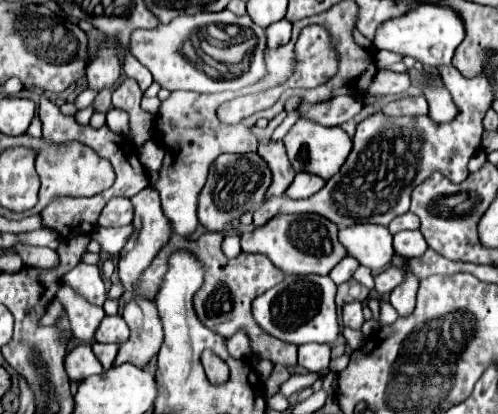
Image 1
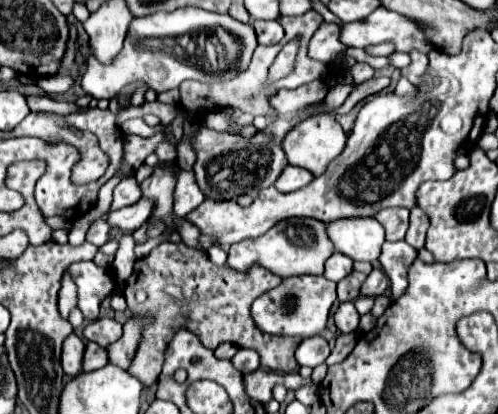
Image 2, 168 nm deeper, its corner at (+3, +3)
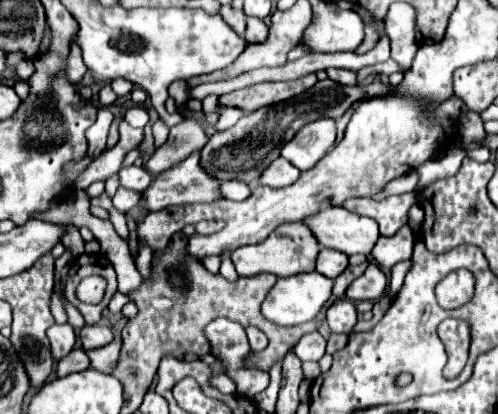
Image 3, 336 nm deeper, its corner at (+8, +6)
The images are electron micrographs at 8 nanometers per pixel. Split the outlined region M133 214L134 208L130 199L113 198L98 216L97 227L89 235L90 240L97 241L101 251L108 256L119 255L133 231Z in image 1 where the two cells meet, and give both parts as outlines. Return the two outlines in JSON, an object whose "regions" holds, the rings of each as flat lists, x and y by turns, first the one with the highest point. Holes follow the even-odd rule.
{"regions":[[[115,197,106,204,98,216,97,226,100,227,125,227,133,220,134,208,130,199]],[[132,224,125,227,95,227,89,235,90,240,97,241,100,244,101,251,107,253,108,256,119,255,124,244,130,239,133,231]]]}

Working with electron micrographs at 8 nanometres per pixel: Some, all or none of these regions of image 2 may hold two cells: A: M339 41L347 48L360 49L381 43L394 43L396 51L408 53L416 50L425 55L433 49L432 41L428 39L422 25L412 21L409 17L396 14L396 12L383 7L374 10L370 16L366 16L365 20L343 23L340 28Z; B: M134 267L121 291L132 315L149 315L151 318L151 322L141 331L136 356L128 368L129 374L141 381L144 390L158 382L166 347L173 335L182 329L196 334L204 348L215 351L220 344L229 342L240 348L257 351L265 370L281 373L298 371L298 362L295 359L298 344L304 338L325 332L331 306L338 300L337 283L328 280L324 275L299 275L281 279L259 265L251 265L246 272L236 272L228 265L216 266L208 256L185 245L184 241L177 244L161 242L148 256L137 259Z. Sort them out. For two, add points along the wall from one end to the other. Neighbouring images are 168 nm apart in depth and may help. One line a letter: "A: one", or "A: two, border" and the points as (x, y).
A: one
B: two, border (282, 279), (252, 303), (250, 314), (254, 323), (266, 333), (298, 335), (303, 339)

